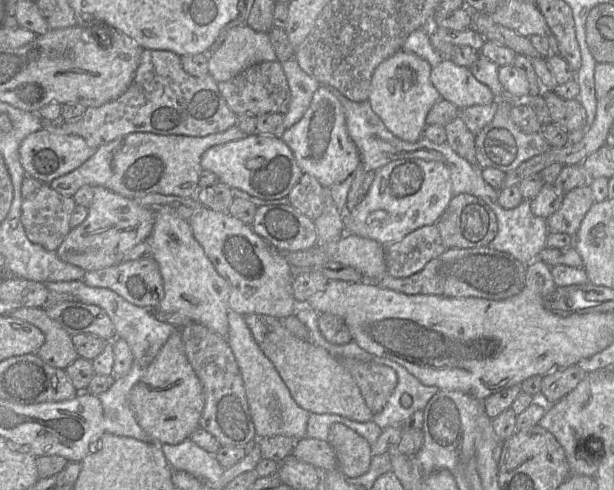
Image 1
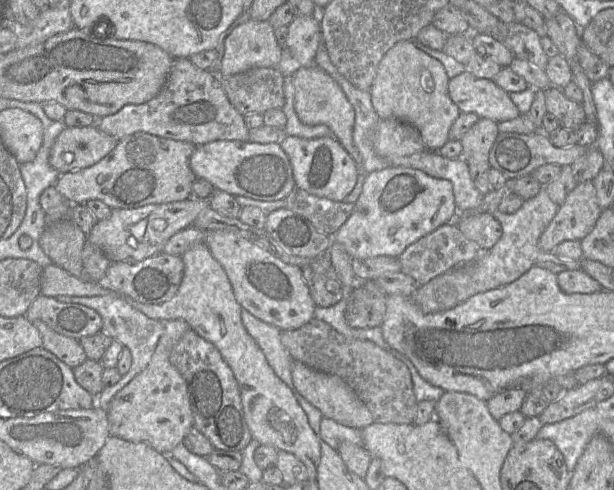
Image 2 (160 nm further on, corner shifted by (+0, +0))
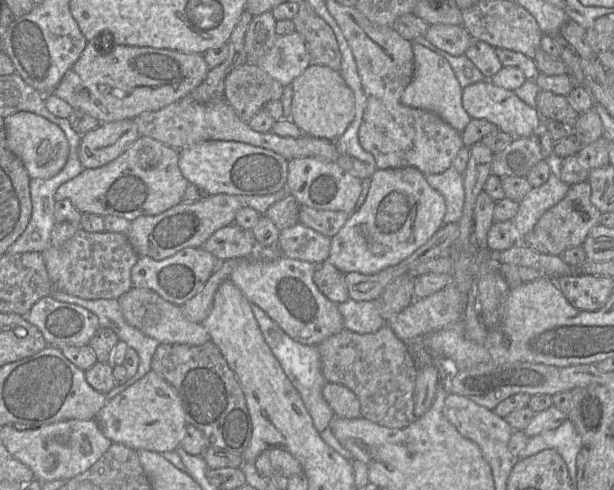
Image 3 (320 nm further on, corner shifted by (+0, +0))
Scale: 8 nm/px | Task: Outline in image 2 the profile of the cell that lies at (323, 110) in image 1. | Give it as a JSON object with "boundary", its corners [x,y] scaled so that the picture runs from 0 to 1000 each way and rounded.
{"boundary":[[[464,276],[456,296],[472,327],[480,380],[511,400],[559,412],[578,382],[585,355],[593,353],[544,280],[493,284]]]}

